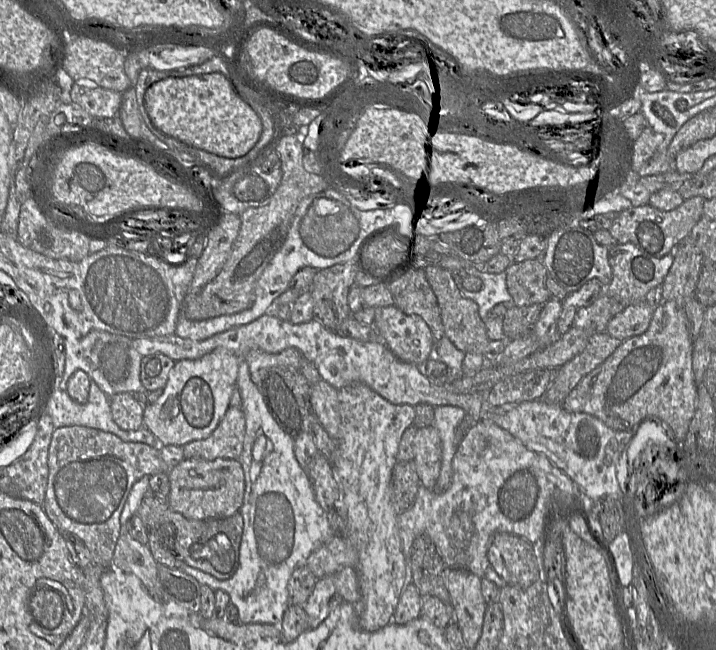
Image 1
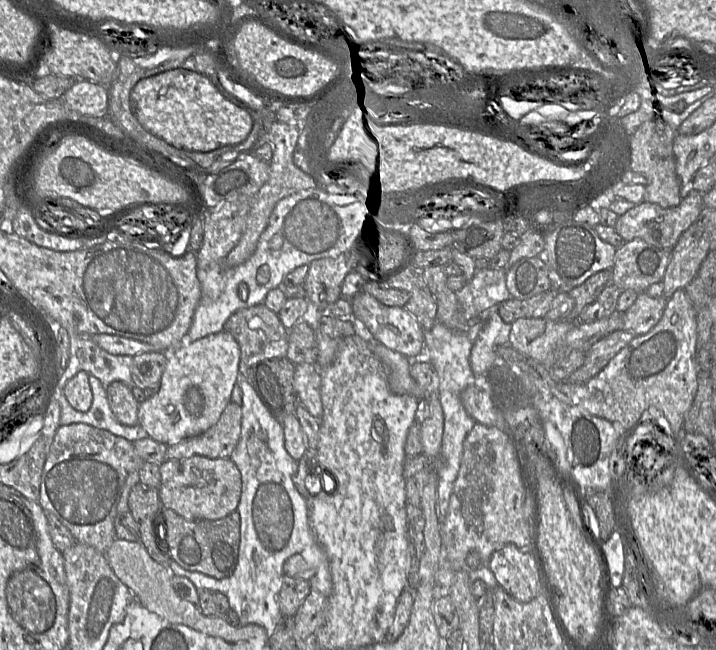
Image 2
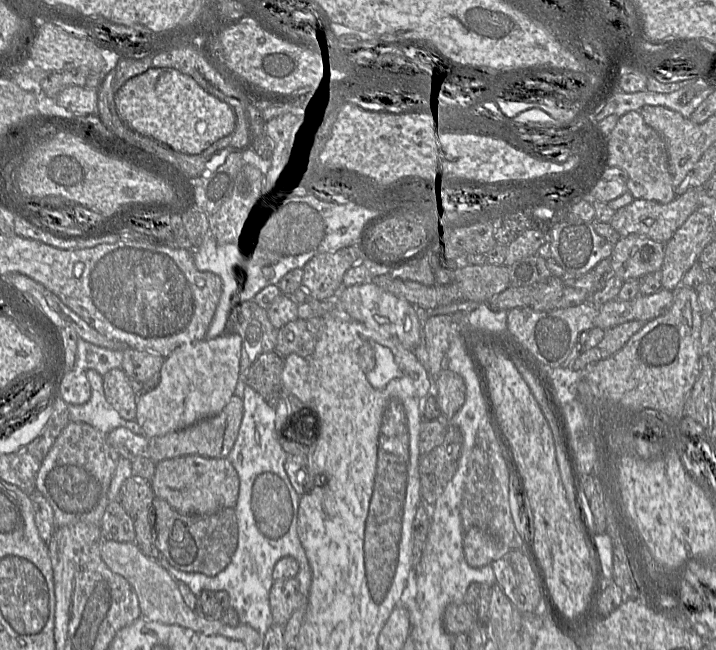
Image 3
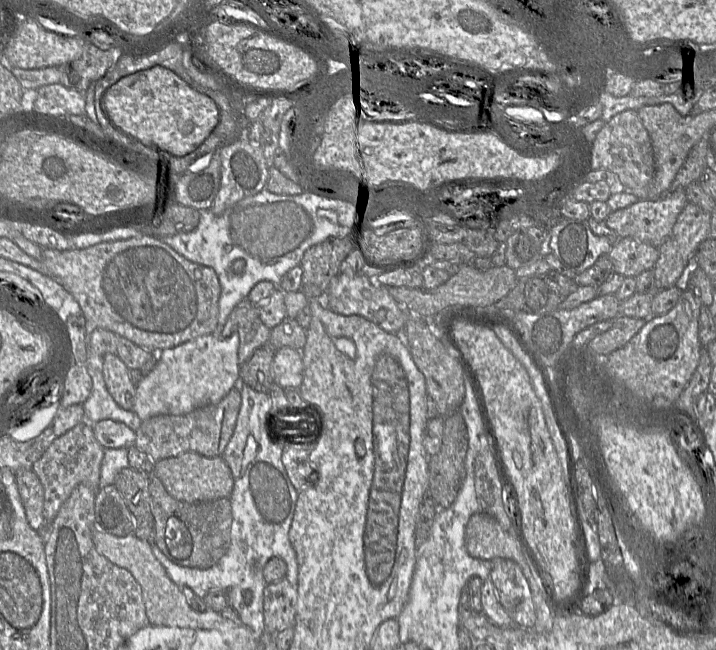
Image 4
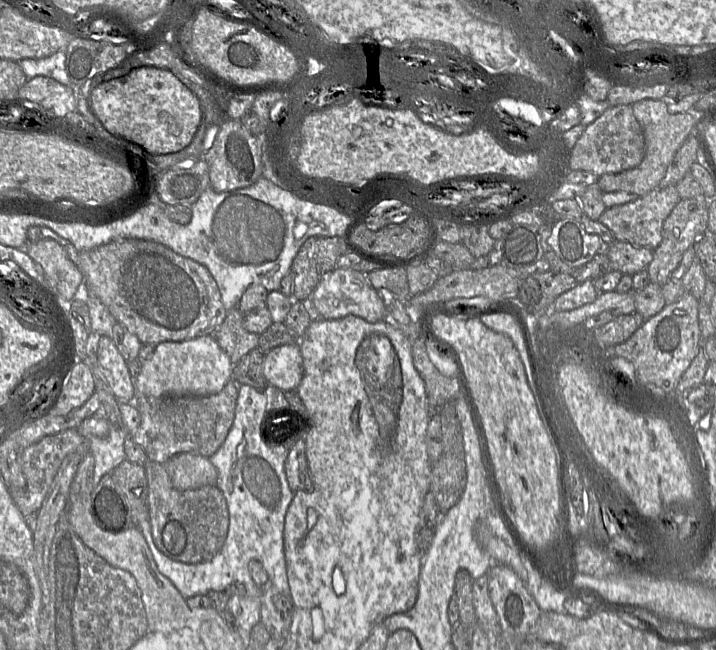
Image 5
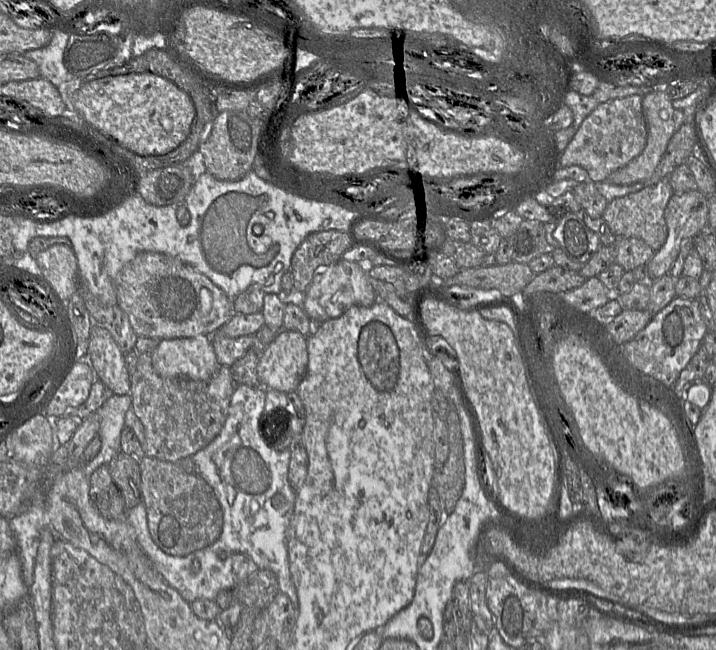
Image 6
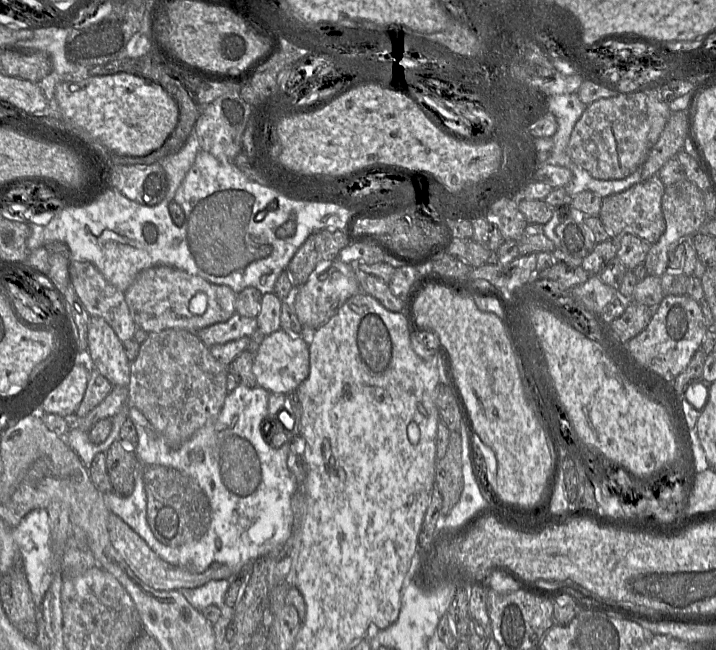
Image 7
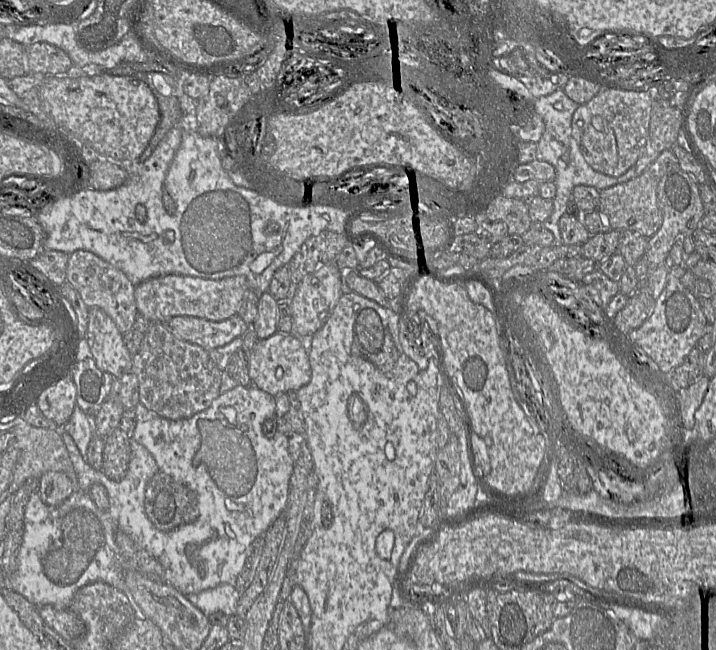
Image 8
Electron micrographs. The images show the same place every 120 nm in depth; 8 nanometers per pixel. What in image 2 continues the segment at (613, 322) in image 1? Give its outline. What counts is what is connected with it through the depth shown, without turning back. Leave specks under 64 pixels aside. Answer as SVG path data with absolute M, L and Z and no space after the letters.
M638 293L633 305L623 313L623 330L634 332L634 335L649 332L661 319L667 299L650 297L646 293Z

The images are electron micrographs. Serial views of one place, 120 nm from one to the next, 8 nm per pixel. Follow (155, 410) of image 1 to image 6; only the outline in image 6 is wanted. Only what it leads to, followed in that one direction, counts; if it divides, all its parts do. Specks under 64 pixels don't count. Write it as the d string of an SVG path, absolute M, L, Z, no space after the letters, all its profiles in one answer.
M210 335L162 339L152 352L154 370L164 378L208 380L221 366Z

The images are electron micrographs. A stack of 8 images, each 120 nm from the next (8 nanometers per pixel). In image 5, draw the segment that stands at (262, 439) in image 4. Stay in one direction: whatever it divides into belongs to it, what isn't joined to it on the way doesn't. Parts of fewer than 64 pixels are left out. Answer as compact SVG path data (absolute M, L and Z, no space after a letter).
M239 385L233 424L223 444L209 457L210 462L216 467L218 473L215 485L222 492L227 502L229 513L227 536L225 536L225 527L223 529L224 537L227 537L227 539L222 550L212 560L198 564L174 561L162 554L155 546L149 520L141 522L138 526L159 572L173 584L185 600L190 597L205 596L211 591L231 589L229 586L235 583L244 585L246 594L232 594L226 605L226 611L233 615L235 627L245 634L248 634L253 626L261 620L262 587L258 586L251 577L248 569L248 563L251 560L257 560L262 564L268 574L268 585L275 586L287 597L291 597L284 555L284 526L285 516L293 499L294 492L289 487L285 473L285 461L289 449L282 443L278 443L281 440L274 437L275 433L270 433L272 421L273 419L267 418L267 397L264 391L249 385Z

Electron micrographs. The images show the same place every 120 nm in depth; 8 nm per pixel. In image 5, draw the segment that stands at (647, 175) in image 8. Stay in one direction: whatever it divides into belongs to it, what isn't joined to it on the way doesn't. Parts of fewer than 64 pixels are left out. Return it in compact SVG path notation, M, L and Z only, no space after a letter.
M676 186L656 188L635 201L606 208L598 221L612 232L616 241L654 250L662 241L663 222L679 200Z

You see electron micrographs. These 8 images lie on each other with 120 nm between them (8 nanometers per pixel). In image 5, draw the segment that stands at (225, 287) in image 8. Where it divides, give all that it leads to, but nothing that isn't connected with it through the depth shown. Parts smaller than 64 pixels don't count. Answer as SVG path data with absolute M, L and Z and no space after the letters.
M143 239L113 240L87 251L79 251L77 267L84 276L89 295L97 296L116 322L137 336L142 344L179 342L214 335L227 316L218 285L208 269L166 246Z

